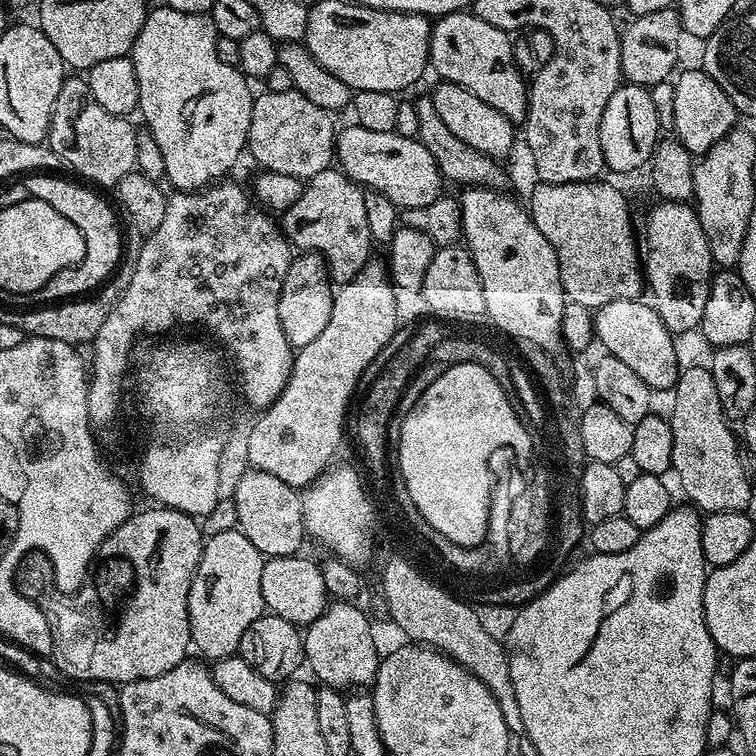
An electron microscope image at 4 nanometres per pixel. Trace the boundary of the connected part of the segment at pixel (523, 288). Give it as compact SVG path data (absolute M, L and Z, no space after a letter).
M468 186L459 193L460 231L468 253L474 258L474 266L478 270L478 278L482 282L482 294L486 298L486 316L492 319L496 328L501 328L508 336L516 340L525 340L528 346L540 348L542 351L556 354L561 351L562 318L566 297L560 281L558 258L554 254L554 246L542 238L542 230L534 226L529 209L524 208L519 199L511 200L503 196L503 191L494 188L478 188Z

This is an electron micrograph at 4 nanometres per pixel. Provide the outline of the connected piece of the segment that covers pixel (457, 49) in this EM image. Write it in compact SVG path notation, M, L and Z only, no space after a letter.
M471 10L447 12L433 23L428 62L431 71L436 71L441 81L462 86L470 90L470 94L478 94L478 98L482 98L486 106L494 106L498 114L510 121L520 122L528 112L529 85L526 83L525 73L520 72L519 66L515 64L513 43L513 37L509 33L490 26L490 22L482 22L482 18L475 16Z

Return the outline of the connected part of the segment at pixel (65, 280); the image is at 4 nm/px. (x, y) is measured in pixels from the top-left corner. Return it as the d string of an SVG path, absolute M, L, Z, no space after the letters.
M32 174L23 181L31 199L46 202L50 206L54 206L54 210L58 210L58 214L62 214L62 218L70 218L70 222L74 222L74 226L78 226L78 230L84 235L86 242L86 254L80 264L54 274L54 278L50 278L50 282L46 282L46 286L42 286L36 291L36 306L83 298L97 291L116 271L122 260L120 251L123 250L125 241L122 239L122 228L120 232L120 224L116 221L117 209L111 203L108 205L99 196L101 193L93 190L87 183L72 180L63 180L60 174Z

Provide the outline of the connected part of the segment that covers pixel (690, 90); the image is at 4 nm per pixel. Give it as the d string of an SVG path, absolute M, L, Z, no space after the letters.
M696 66L682 72L674 80L674 122L670 128L676 131L673 132L675 139L680 140L693 157L699 158L710 150L710 146L714 146L714 142L737 127L738 113L734 102L726 98L726 90L722 90L722 86L718 86L703 67Z

